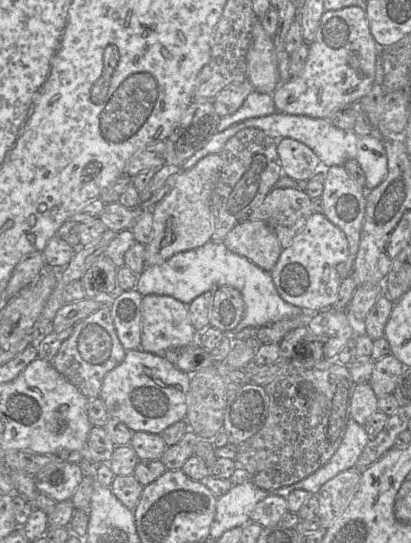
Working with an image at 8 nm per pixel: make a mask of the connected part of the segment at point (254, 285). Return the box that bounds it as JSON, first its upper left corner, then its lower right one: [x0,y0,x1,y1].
[136,241,304,339]

